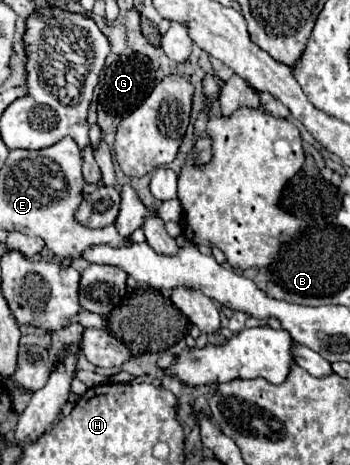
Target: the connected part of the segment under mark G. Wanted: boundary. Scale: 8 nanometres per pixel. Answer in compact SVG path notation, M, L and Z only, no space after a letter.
M111 53L107 57L107 63L99 77L99 95L97 95L97 113L99 121L97 125L103 129L103 133L113 133L119 125L119 121L133 113L153 91L155 87L155 71L151 61L145 55L115 55Z

